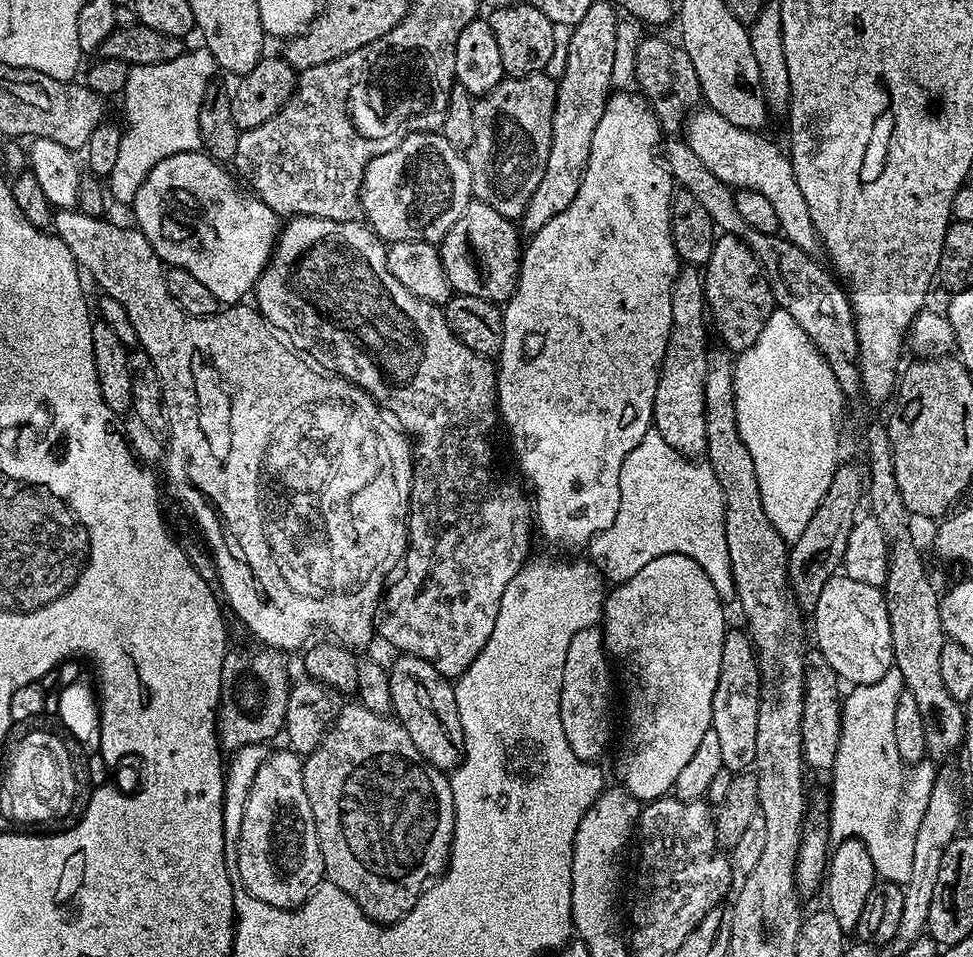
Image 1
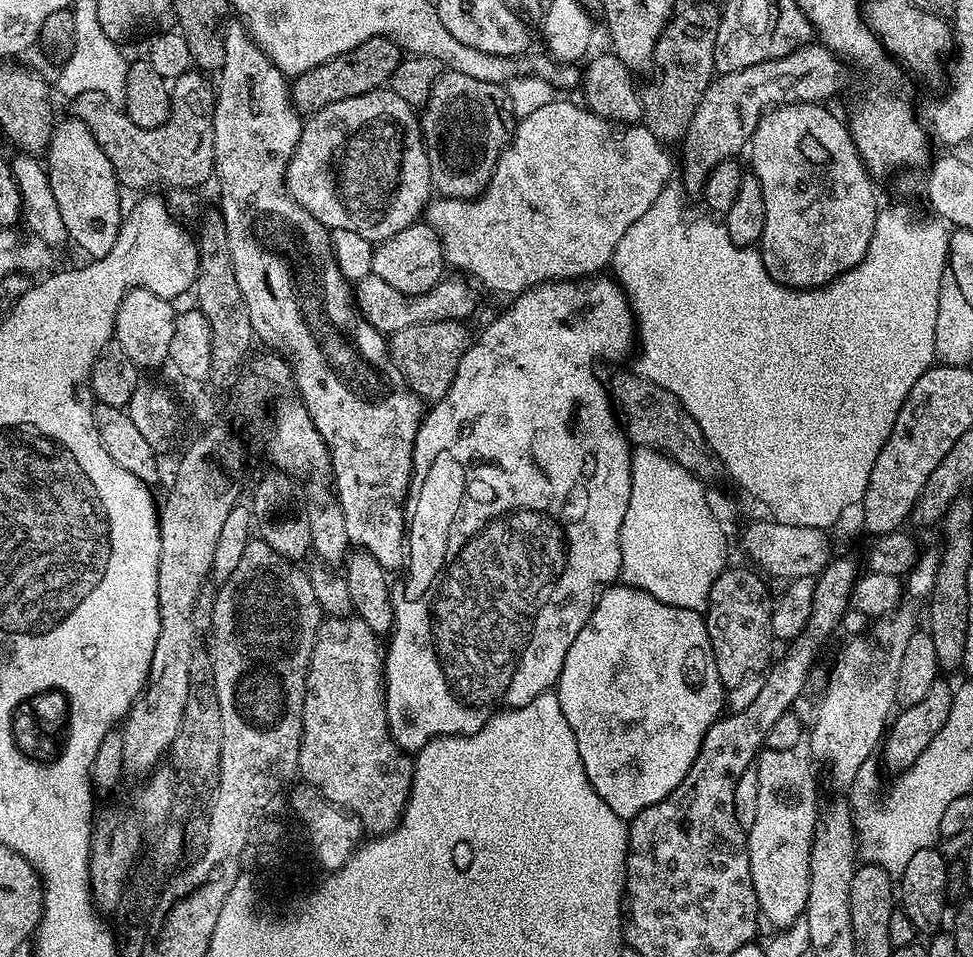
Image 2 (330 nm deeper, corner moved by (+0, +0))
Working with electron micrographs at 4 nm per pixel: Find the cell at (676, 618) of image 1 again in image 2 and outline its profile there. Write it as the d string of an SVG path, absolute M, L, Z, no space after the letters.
M617 582L601 591L586 626L578 630L578 638L574 638L574 643L566 654L566 662L562 662L562 674L554 691L560 700L562 714L566 714L566 722L570 722L570 730L574 730L578 754L586 770L586 778L590 778L590 786L594 786L602 802L606 802L606 806L610 806L610 810L614 810L614 814L621 816L625 822L630 822L639 812L646 810L646 806L662 802L662 798L666 798L666 794L670 794L670 790L674 790L674 786L678 786L678 782L686 778L690 766L698 758L698 750L702 746L706 730L710 730L715 720L720 719L726 704L726 689L718 678L718 666L714 662L714 650L710 646L704 616L694 610L658 602L658 598L623 582Z

